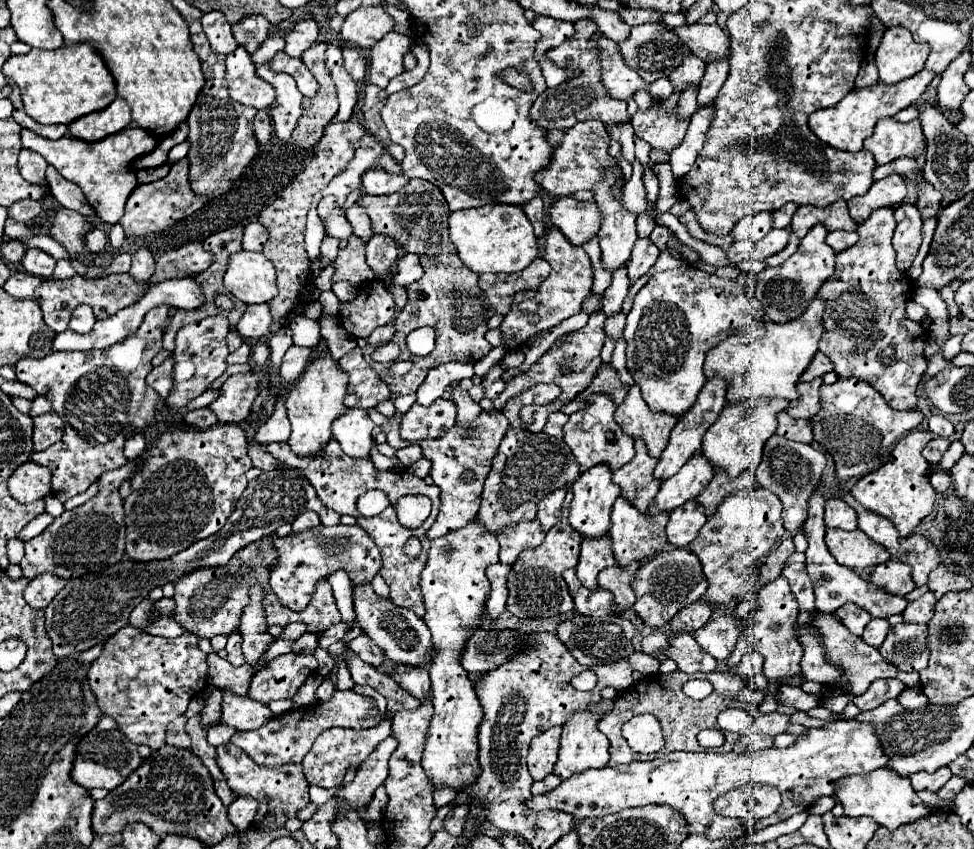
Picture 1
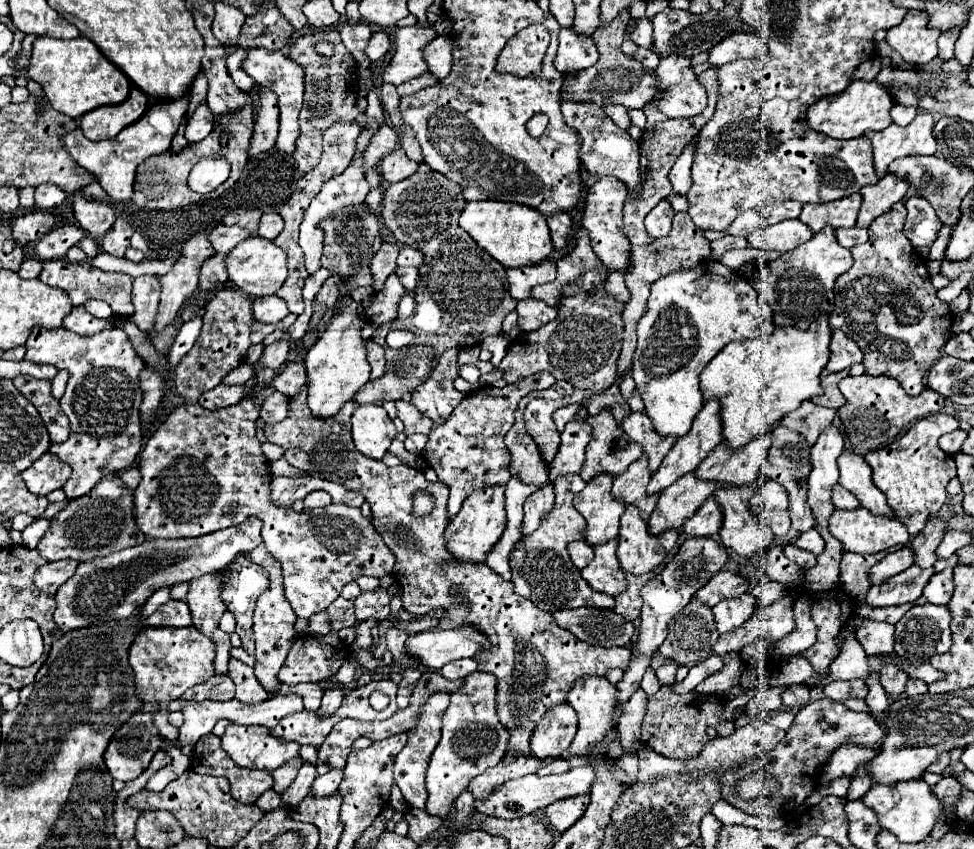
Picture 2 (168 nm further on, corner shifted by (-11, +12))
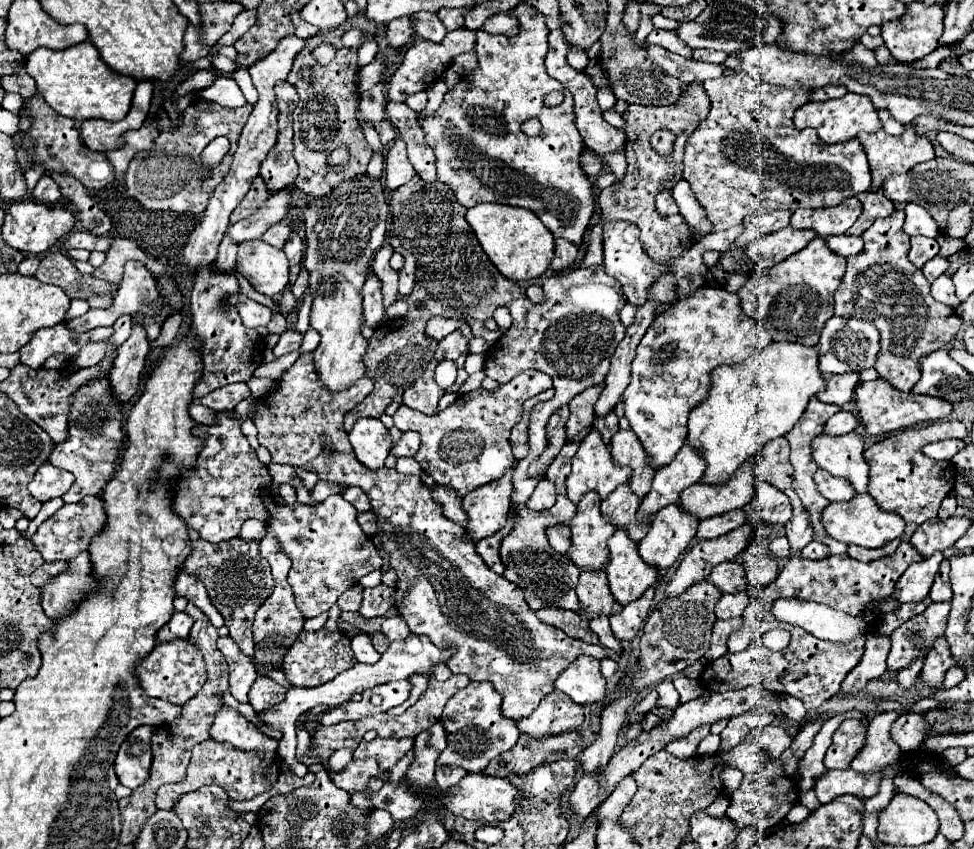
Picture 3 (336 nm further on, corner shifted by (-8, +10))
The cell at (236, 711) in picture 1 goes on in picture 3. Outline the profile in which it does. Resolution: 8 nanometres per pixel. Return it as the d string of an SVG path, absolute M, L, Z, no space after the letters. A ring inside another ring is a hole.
M230 636L218 638L218 650L224 654L230 666L230 694L238 702L248 702L248 690L258 678L254 662L240 652L240 648Z

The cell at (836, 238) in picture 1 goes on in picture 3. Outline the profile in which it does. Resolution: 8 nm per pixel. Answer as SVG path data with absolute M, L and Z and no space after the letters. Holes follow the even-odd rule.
M842 234L842 236L828 236L826 238L828 242L828 248L844 258L852 256L852 254L858 254L862 248L864 248L864 240L862 236L848 236L848 234Z

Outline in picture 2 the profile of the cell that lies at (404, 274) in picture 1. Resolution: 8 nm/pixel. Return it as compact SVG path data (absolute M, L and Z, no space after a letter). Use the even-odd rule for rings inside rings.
M403 246L397 256L397 266L421 266L423 254L419 250L413 250L409 246Z

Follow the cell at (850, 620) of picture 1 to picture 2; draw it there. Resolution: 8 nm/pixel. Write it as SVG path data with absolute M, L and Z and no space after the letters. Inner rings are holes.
M883 550L877 554L853 554L843 552L843 560L839 566L839 584L841 588L853 596L855 600L863 600L871 588L869 584L869 568L883 560L891 550Z

